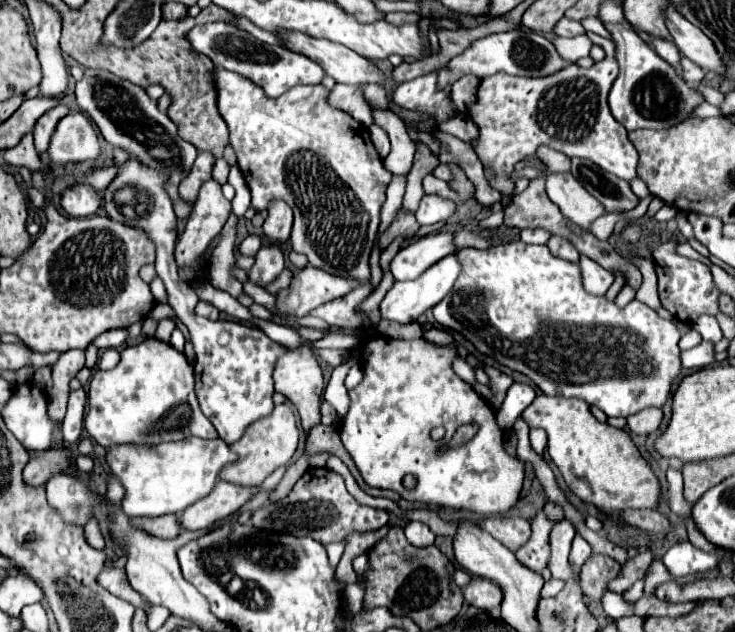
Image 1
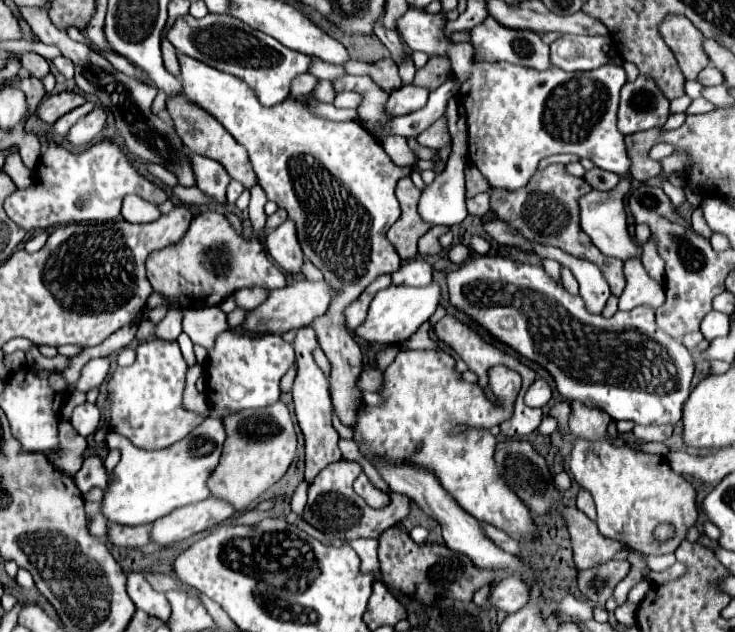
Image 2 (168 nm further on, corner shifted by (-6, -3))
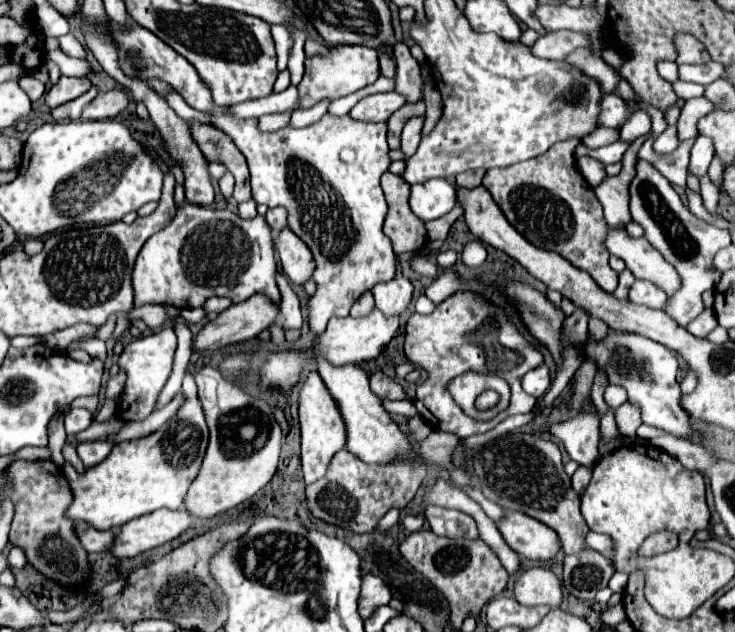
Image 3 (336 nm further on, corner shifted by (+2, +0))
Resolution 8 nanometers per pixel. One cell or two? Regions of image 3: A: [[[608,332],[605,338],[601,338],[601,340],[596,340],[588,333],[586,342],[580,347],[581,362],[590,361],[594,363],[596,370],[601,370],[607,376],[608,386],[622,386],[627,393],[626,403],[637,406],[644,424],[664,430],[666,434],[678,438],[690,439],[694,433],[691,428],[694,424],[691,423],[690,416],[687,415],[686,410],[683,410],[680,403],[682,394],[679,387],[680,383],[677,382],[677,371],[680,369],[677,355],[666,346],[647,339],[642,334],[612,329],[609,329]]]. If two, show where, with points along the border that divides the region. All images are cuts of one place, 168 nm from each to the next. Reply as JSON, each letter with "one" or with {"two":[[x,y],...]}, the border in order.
{"A":"one"}

